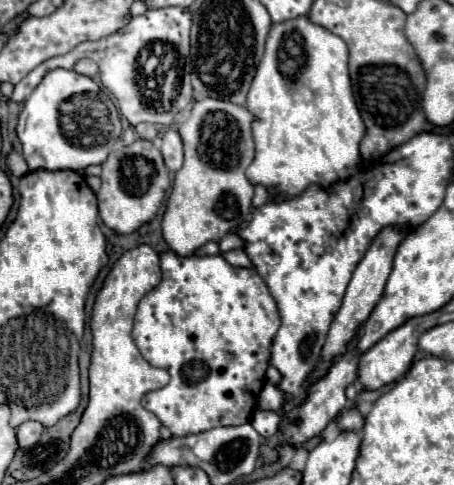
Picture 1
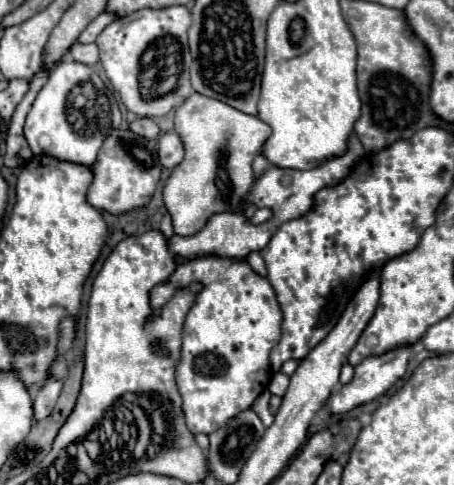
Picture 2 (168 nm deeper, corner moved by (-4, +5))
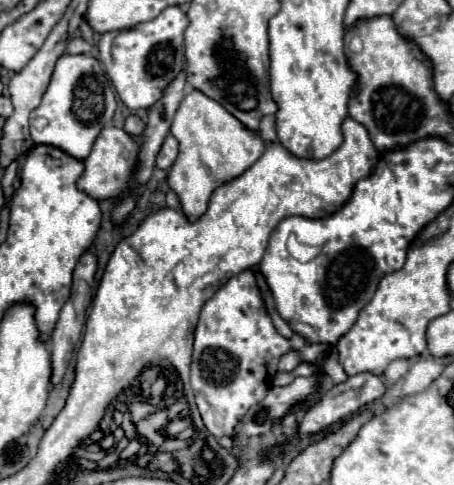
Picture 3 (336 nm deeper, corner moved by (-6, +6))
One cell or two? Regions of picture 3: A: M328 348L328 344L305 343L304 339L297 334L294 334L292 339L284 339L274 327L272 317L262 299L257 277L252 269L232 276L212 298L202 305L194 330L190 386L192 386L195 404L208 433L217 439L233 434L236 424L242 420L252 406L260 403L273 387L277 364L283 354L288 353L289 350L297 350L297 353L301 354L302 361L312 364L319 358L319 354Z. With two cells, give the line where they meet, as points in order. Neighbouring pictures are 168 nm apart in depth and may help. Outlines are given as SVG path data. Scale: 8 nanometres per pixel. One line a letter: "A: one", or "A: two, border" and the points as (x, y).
A: one

